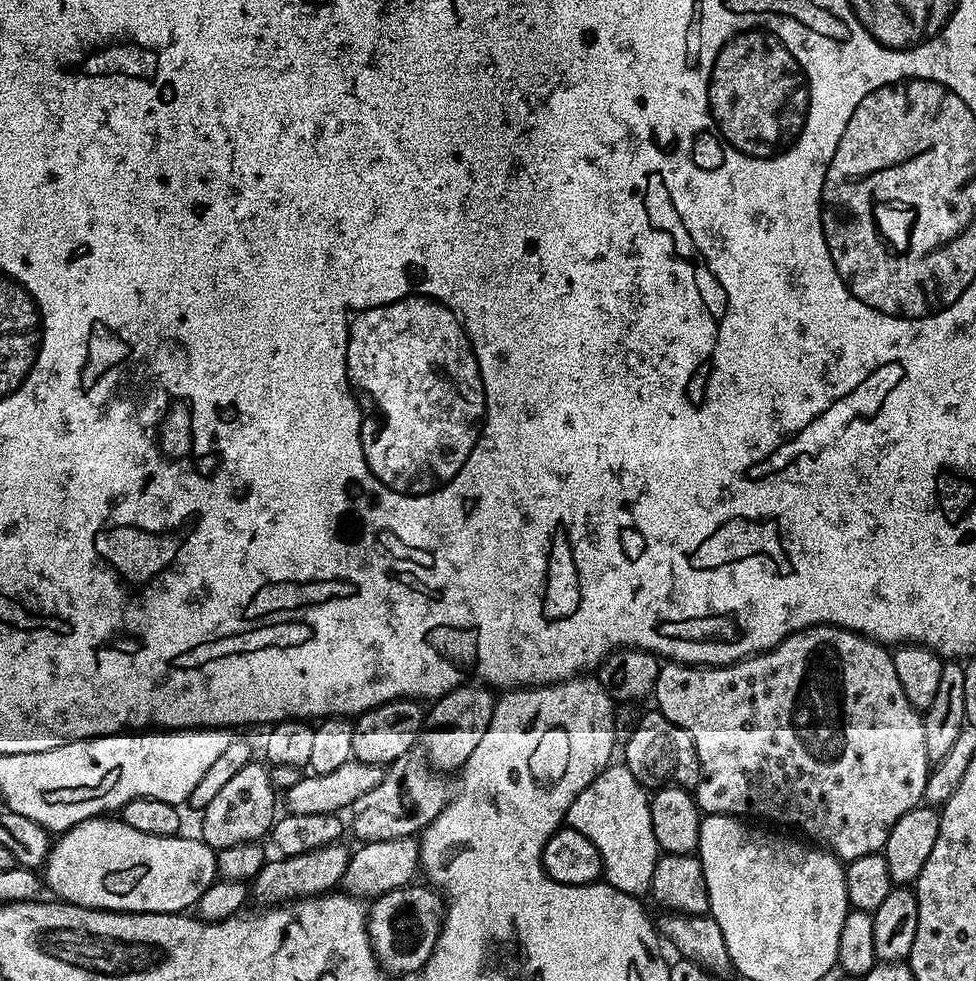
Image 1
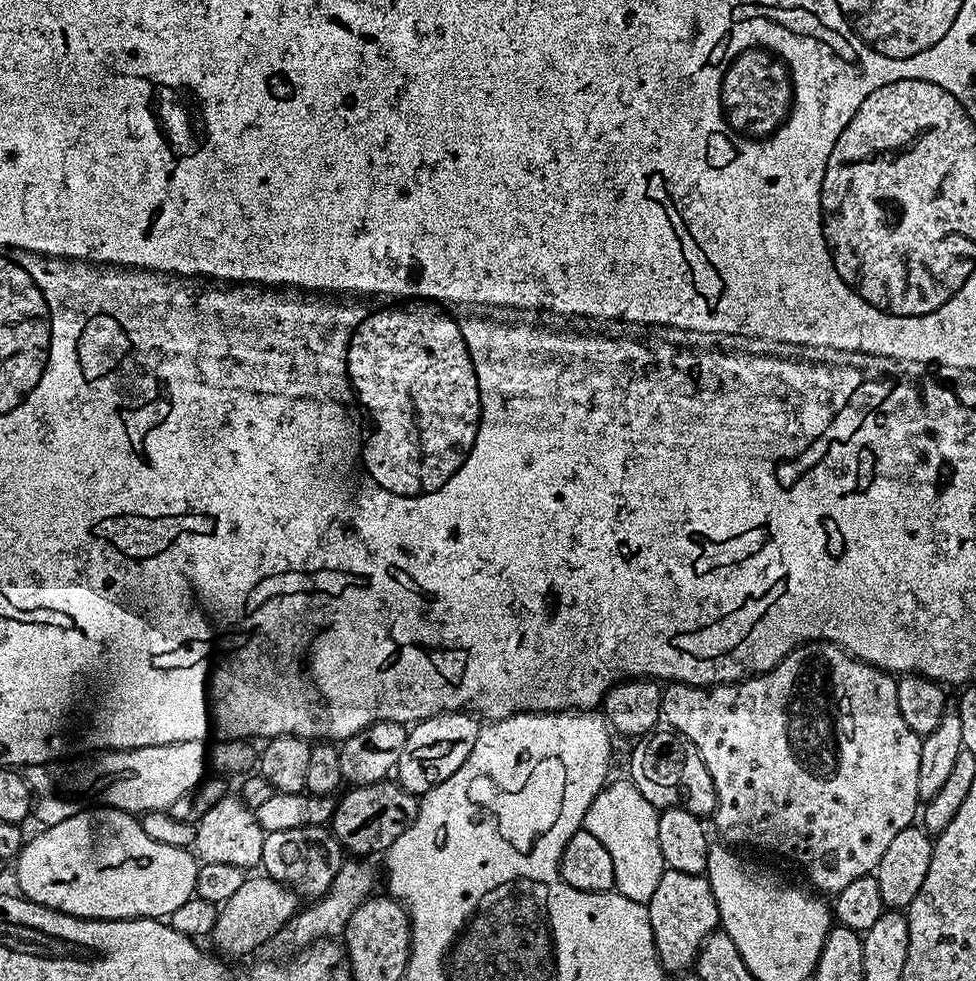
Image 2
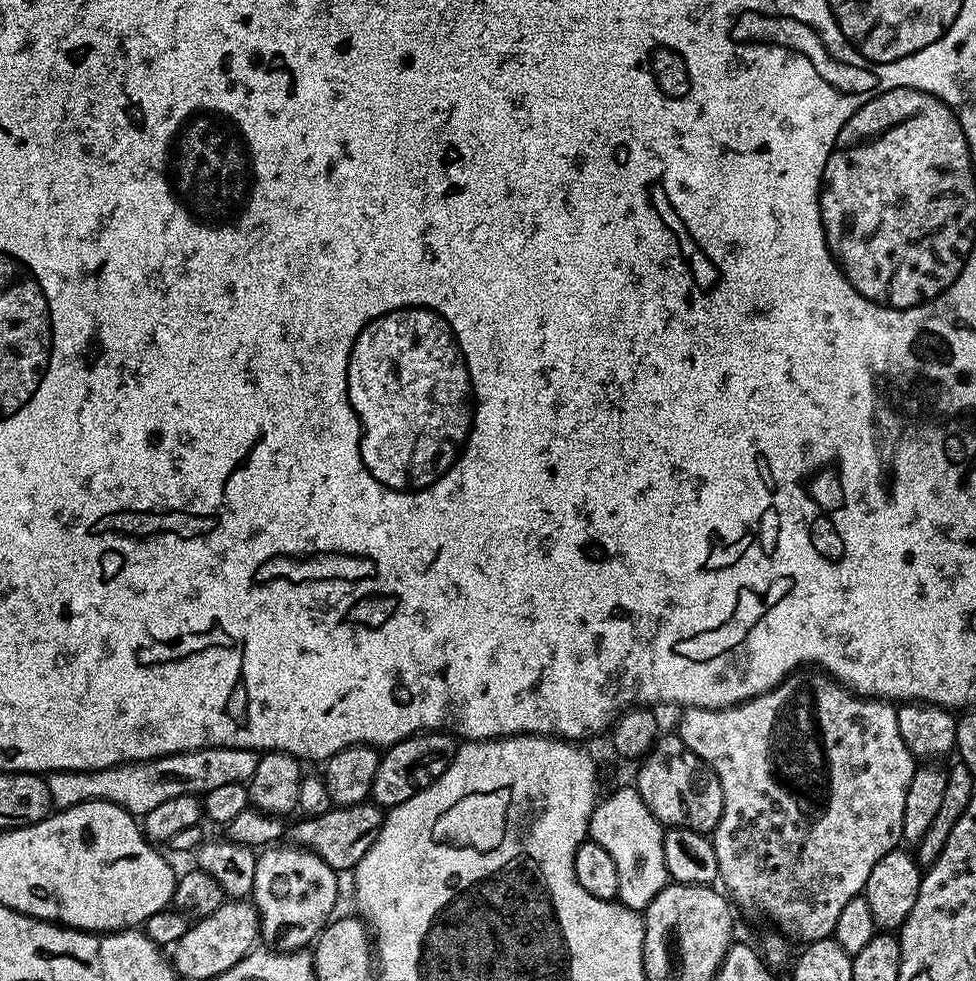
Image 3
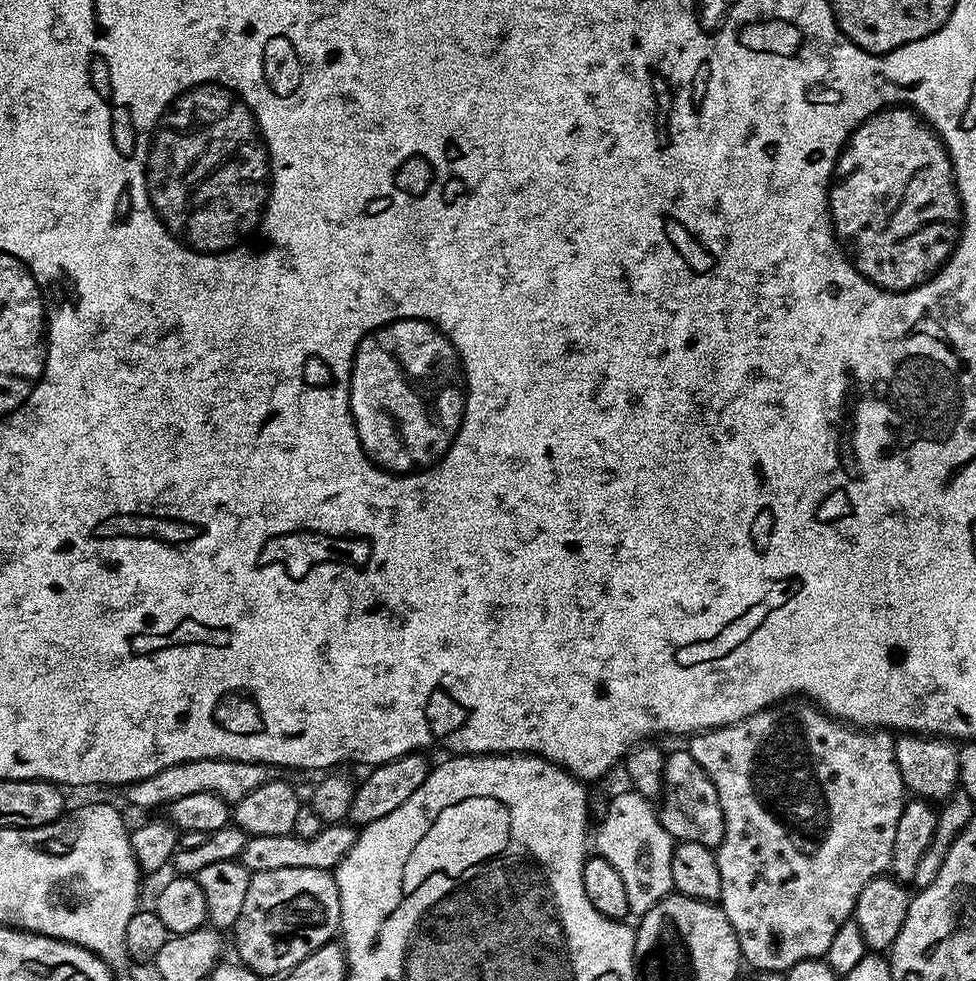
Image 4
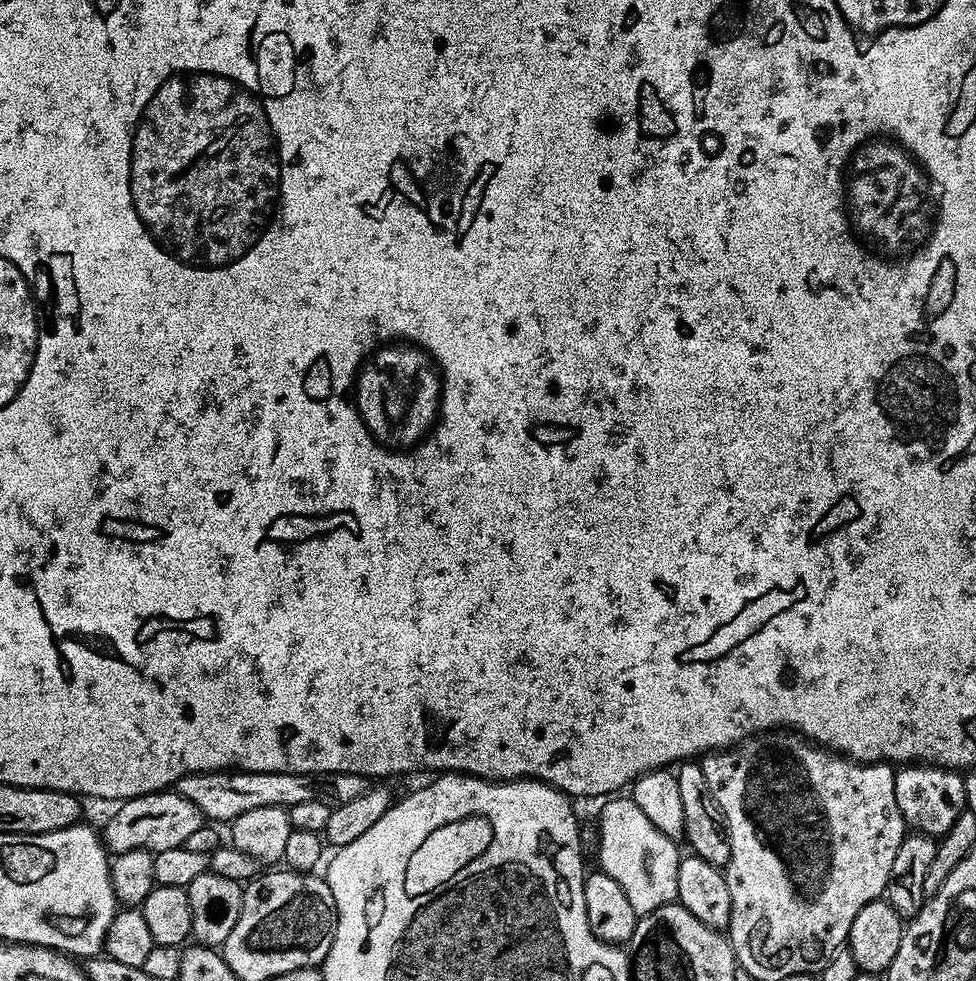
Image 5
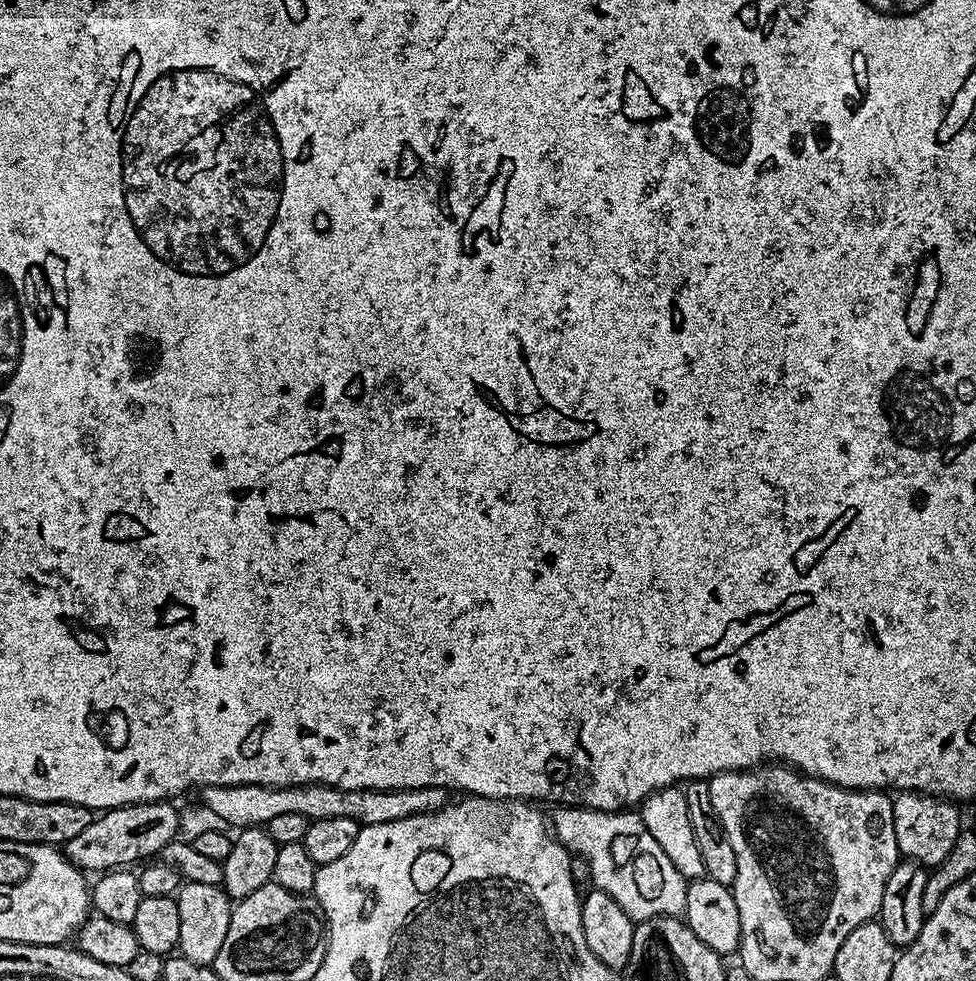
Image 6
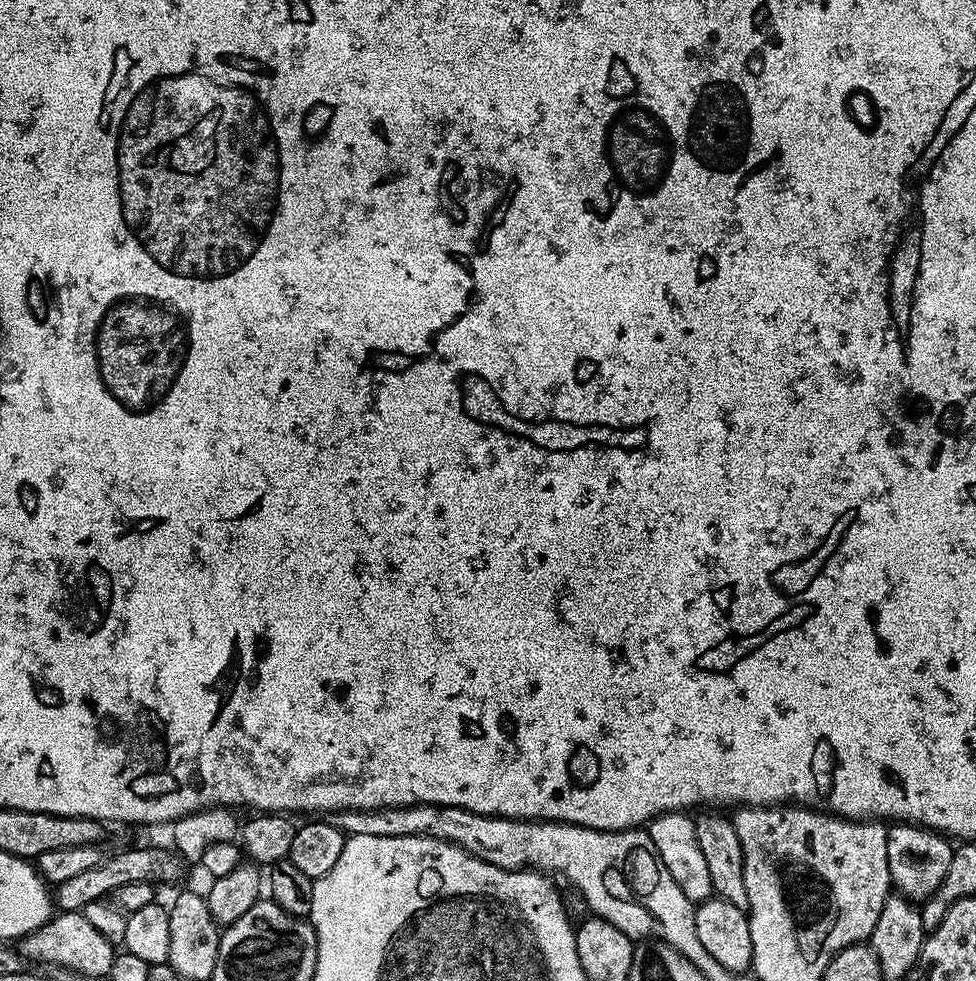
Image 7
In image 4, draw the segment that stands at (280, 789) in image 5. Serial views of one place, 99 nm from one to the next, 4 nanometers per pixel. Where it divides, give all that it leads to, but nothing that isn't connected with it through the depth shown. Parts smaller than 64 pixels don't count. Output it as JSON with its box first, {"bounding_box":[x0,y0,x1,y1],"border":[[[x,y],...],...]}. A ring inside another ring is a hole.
{"bounding_box":[126,758,270,809],"border":[[[202,758],[158,770],[158,774],[142,782],[127,785],[126,792],[128,792],[129,802],[136,808],[162,807],[163,809],[165,806],[172,805],[178,798],[190,798],[190,794],[206,794],[207,792],[222,798],[228,805],[234,806],[239,800],[246,798],[250,790],[258,790],[258,786],[262,786],[269,779],[270,768],[267,764]]]}

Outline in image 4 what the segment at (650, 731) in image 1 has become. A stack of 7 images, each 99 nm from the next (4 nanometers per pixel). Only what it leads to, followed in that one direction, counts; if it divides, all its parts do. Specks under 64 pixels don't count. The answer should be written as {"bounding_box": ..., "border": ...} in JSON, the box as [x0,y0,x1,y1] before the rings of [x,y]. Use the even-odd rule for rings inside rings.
{"bounding_box":[658,750,724,850],"border":[[[686,750],[669,751],[664,757],[664,790],[658,815],[673,841],[699,842],[713,850],[720,847],[724,837],[724,815],[718,802],[718,790],[714,790],[714,782],[710,782],[706,770],[702,770]]]}

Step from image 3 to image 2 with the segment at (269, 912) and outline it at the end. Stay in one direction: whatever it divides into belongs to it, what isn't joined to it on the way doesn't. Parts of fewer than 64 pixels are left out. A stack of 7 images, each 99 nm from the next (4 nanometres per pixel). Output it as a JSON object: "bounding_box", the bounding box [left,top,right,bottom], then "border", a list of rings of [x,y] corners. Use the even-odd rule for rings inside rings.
{"bounding_box":[260,826,346,898],"border":[[[302,826],[298,830],[278,830],[264,837],[260,864],[263,871],[280,884],[287,884],[301,897],[319,898],[334,882],[346,853],[328,826]]]}

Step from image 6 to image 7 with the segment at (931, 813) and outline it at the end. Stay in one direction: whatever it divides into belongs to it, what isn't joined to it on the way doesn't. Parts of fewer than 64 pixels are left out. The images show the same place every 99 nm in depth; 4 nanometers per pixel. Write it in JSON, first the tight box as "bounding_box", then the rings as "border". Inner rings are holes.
{"bounding_box":[886,822,953,902],"border":[[[907,822],[893,823],[888,828],[886,838],[886,862],[890,866],[892,888],[913,902],[929,900],[934,890],[942,886],[942,878],[946,878],[953,847],[953,841],[949,837],[933,832],[931,828]]]}

